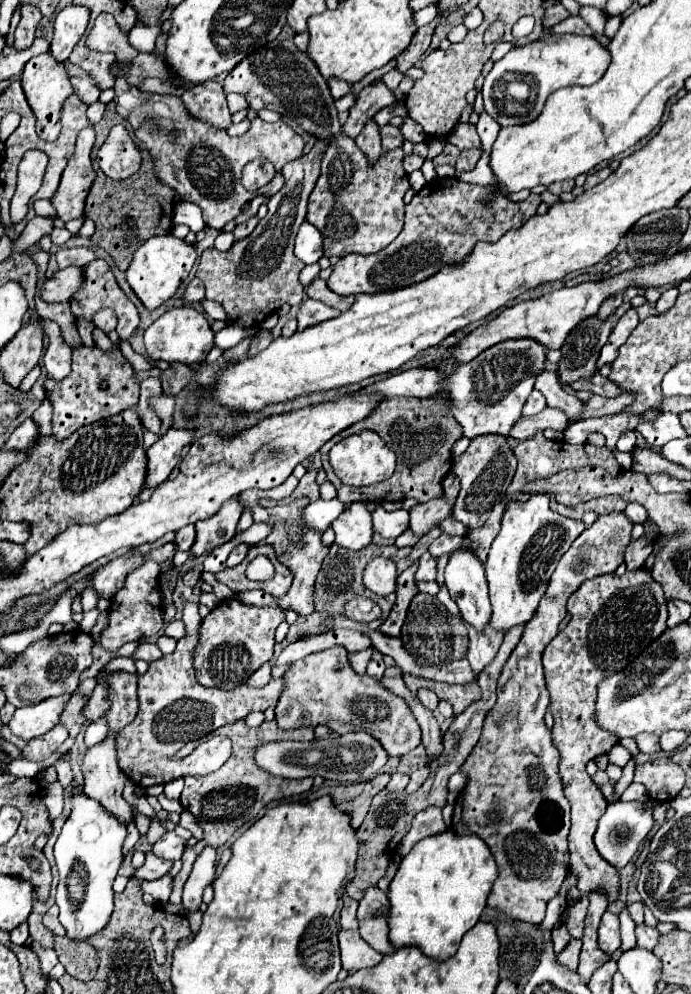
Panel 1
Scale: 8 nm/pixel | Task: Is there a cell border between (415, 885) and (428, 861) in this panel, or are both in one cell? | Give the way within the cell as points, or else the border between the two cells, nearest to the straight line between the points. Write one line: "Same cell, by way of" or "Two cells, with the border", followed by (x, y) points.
Same cell, by way of (425, 875)

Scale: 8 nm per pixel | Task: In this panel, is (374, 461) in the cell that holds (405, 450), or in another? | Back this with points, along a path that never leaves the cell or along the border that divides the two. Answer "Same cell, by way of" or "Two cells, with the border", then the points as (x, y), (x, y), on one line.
Two cells, with the border (339, 478), (344, 484), (350, 486), (369, 486), (383, 482), (392, 476), (397, 462), (395, 452), (376, 432), (364, 430), (359, 434), (342, 440)

